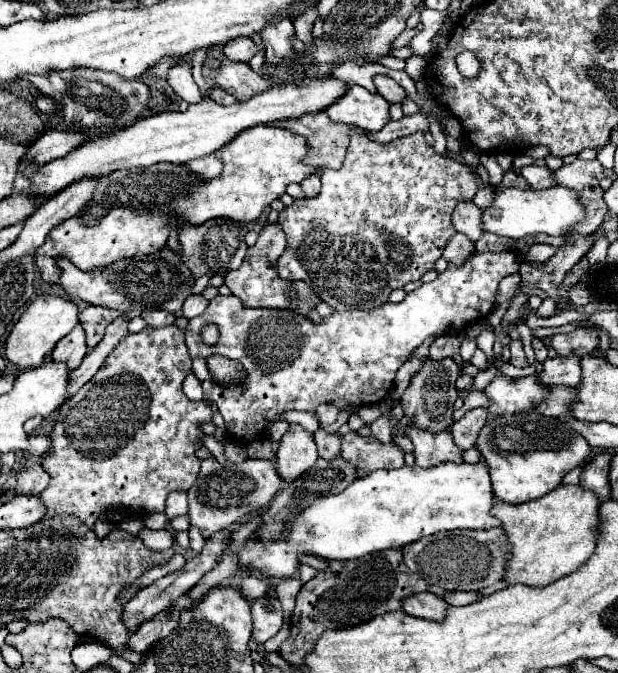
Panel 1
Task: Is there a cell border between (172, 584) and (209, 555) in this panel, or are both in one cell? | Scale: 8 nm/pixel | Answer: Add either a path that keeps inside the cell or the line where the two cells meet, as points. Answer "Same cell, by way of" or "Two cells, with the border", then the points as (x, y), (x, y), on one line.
Same cell, by way of (195, 575)

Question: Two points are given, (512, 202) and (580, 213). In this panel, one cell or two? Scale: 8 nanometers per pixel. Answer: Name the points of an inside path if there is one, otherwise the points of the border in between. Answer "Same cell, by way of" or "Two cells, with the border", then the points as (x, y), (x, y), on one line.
Same cell, by way of (546, 210)

